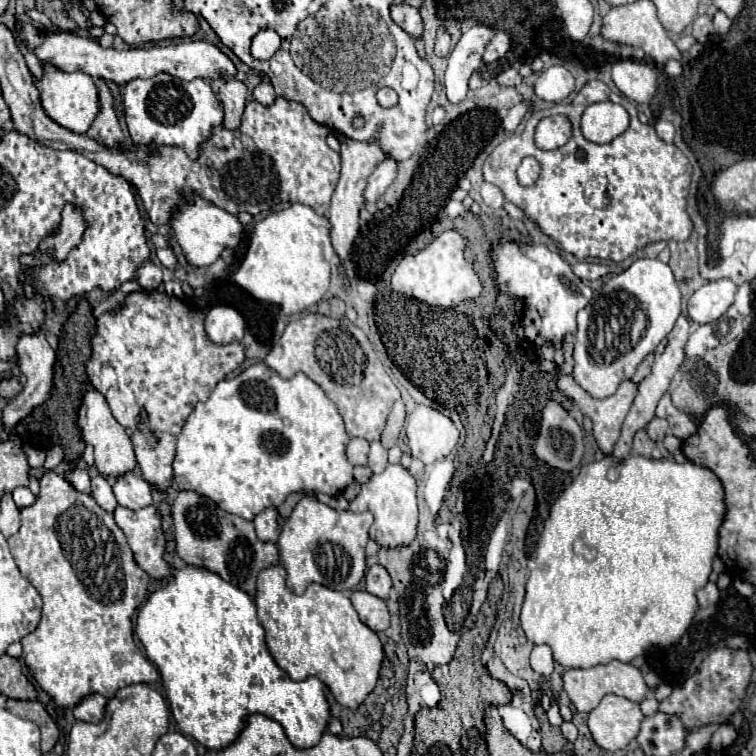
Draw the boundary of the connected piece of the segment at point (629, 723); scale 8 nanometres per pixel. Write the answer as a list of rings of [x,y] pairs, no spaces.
[[[605,695],[601,703],[589,713],[589,731],[593,741],[605,751],[625,749],[639,733],[643,713],[637,703],[619,697]]]

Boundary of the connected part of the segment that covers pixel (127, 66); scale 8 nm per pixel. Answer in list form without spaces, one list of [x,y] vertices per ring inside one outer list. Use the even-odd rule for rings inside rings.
[[[53,33],[53,35],[47,35],[45,43],[35,49],[35,55],[39,57],[41,63],[49,61],[61,71],[81,69],[91,77],[101,77],[115,83],[127,83],[137,77],[149,79],[157,73],[169,73],[183,81],[193,81],[197,77],[219,79],[219,77],[235,75],[237,71],[233,61],[207,41],[187,41],[187,43],[169,45],[169,47],[127,47],[123,51],[117,51],[117,49],[101,47],[99,41],[93,37],[81,37],[77,33]]]

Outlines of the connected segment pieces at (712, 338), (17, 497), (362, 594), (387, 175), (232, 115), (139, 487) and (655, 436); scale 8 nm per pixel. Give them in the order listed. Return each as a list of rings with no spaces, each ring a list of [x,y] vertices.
[[[715,323],[699,325],[689,335],[689,341],[685,345],[685,355],[687,357],[701,357],[701,355],[705,355],[709,349],[713,349],[717,345],[721,345],[721,341],[717,337],[717,325]]]
[[[18,487],[13,490],[12,497],[18,508],[29,506],[35,501],[35,496],[27,487]]]
[[[353,591],[351,595],[353,607],[359,613],[359,619],[373,629],[375,633],[385,631],[389,627],[389,609],[383,599],[367,593],[367,591]]]
[[[387,157],[369,175],[367,189],[365,189],[365,201],[373,201],[375,203],[385,193],[385,189],[395,181],[395,177],[397,177],[397,161],[393,161],[393,159]]]
[[[229,79],[221,85],[219,99],[221,99],[223,111],[225,111],[223,127],[225,129],[237,129],[241,123],[245,103],[247,103],[247,87],[237,79]]]
[[[133,471],[123,473],[115,479],[113,493],[123,507],[129,507],[133,511],[151,505],[151,485]]]
[[[655,417],[655,419],[647,425],[647,433],[649,433],[649,437],[651,437],[653,441],[663,441],[667,429],[669,429],[667,421],[665,421],[665,419],[659,419],[659,417]]]

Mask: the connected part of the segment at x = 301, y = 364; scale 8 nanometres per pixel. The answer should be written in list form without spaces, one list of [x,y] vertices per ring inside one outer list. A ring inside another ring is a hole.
[[[307,313],[301,319],[289,321],[281,339],[267,353],[265,365],[285,379],[305,373],[311,381],[315,381],[337,405],[349,437],[377,441],[385,429],[393,403],[401,397],[399,389],[373,351],[367,335],[347,319],[331,319],[319,313]]]

